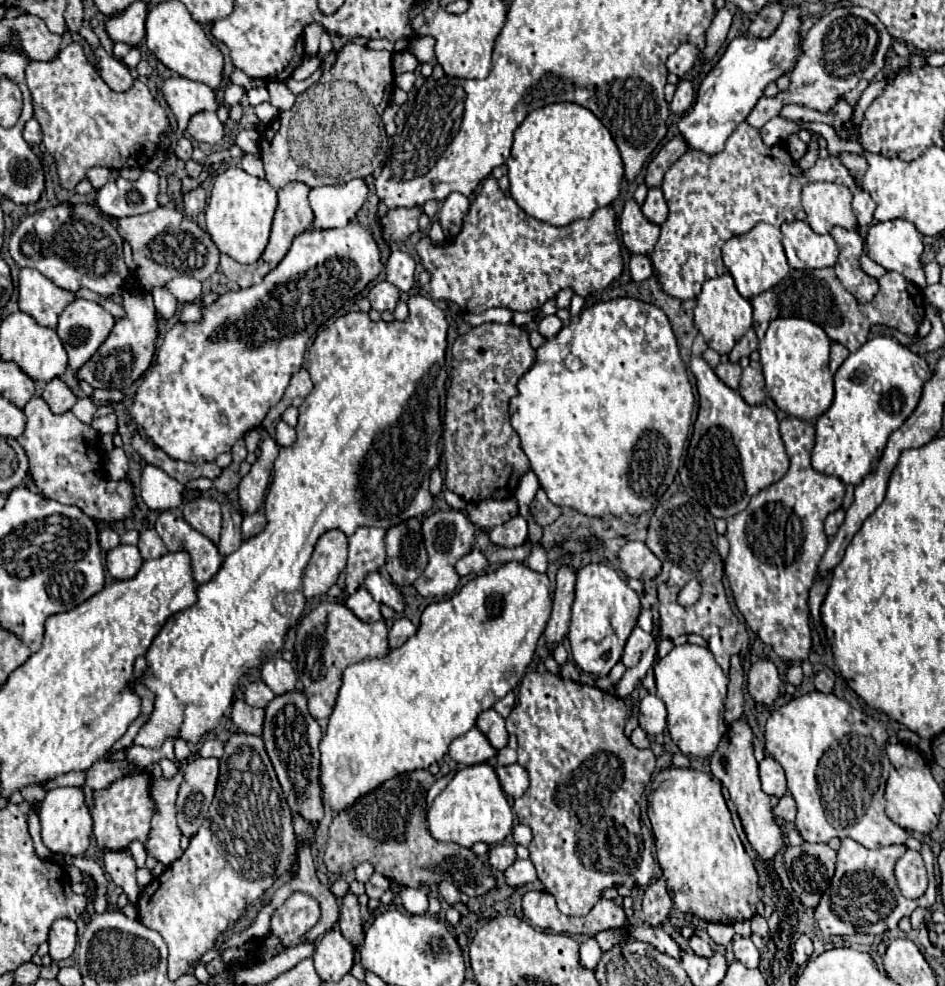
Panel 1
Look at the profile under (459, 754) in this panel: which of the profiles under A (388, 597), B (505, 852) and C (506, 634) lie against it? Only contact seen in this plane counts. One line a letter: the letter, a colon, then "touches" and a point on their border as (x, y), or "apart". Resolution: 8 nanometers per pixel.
A: apart
B: apart
C: touches (455, 738)

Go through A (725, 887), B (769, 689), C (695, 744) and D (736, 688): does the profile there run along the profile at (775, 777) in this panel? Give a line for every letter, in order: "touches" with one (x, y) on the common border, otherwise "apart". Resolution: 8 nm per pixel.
A: apart
B: apart
C: apart
D: apart

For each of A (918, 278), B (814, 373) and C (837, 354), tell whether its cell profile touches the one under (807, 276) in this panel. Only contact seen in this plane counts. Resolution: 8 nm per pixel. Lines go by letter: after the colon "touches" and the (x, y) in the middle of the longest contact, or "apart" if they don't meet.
A: touches (906, 278)
B: touches (802, 318)
C: touches (842, 344)

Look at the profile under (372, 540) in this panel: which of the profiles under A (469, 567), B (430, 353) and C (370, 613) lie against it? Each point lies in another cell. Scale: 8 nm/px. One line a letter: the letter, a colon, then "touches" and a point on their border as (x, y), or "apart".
A: apart
B: touches (366, 526)
C: touches (355, 590)

